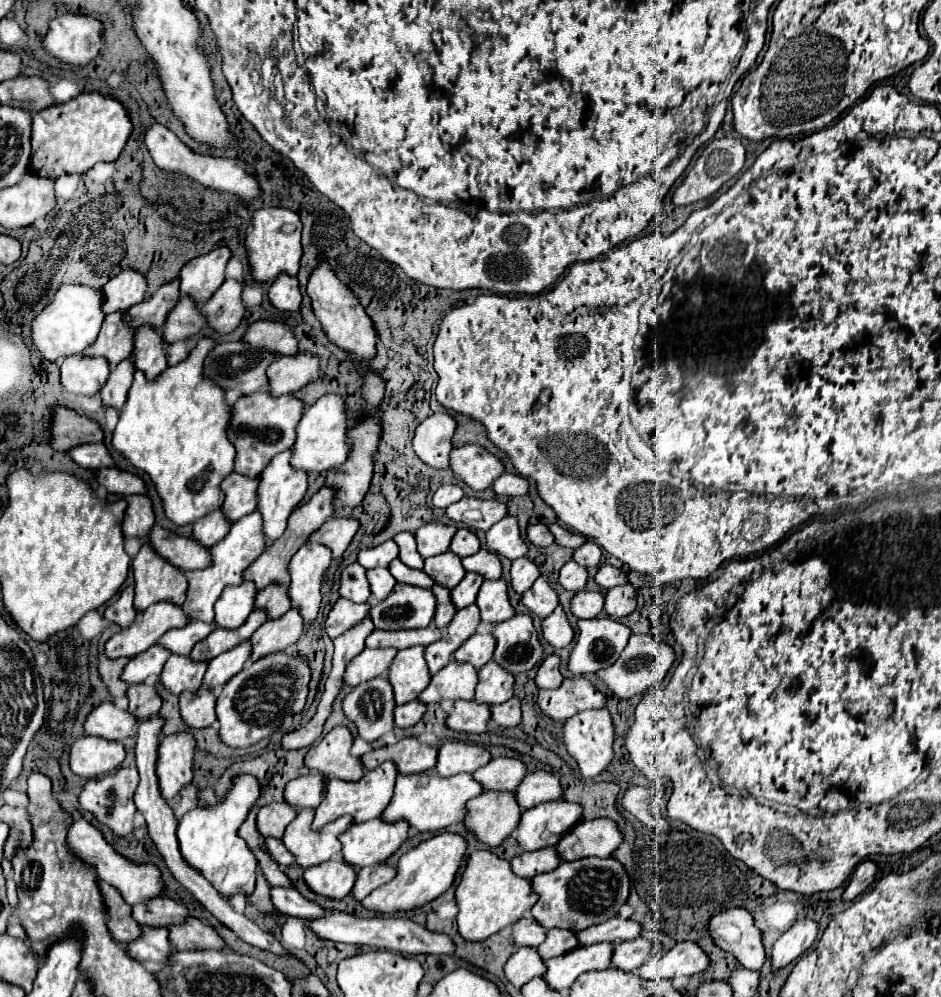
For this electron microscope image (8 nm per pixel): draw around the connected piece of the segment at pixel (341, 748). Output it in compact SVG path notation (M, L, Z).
M344 726L332 728L318 746L312 746L304 758L310 770L318 770L326 778L340 778L346 782L356 782L362 778L364 770L360 758L350 754L352 734Z

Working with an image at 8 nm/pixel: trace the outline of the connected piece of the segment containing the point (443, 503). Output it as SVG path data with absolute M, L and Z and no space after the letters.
M440 486L432 496L432 504L436 508L448 508L450 504L458 502L462 496L464 496L464 492L460 486Z

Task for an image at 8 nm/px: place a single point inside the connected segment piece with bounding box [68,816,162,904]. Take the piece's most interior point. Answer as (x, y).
(136, 883)

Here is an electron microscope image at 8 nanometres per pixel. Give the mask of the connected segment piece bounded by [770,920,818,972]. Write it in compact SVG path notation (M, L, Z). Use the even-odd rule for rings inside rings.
M798 920L794 928L784 932L772 946L770 952L770 970L776 972L804 954L816 940L818 924L814 920Z

